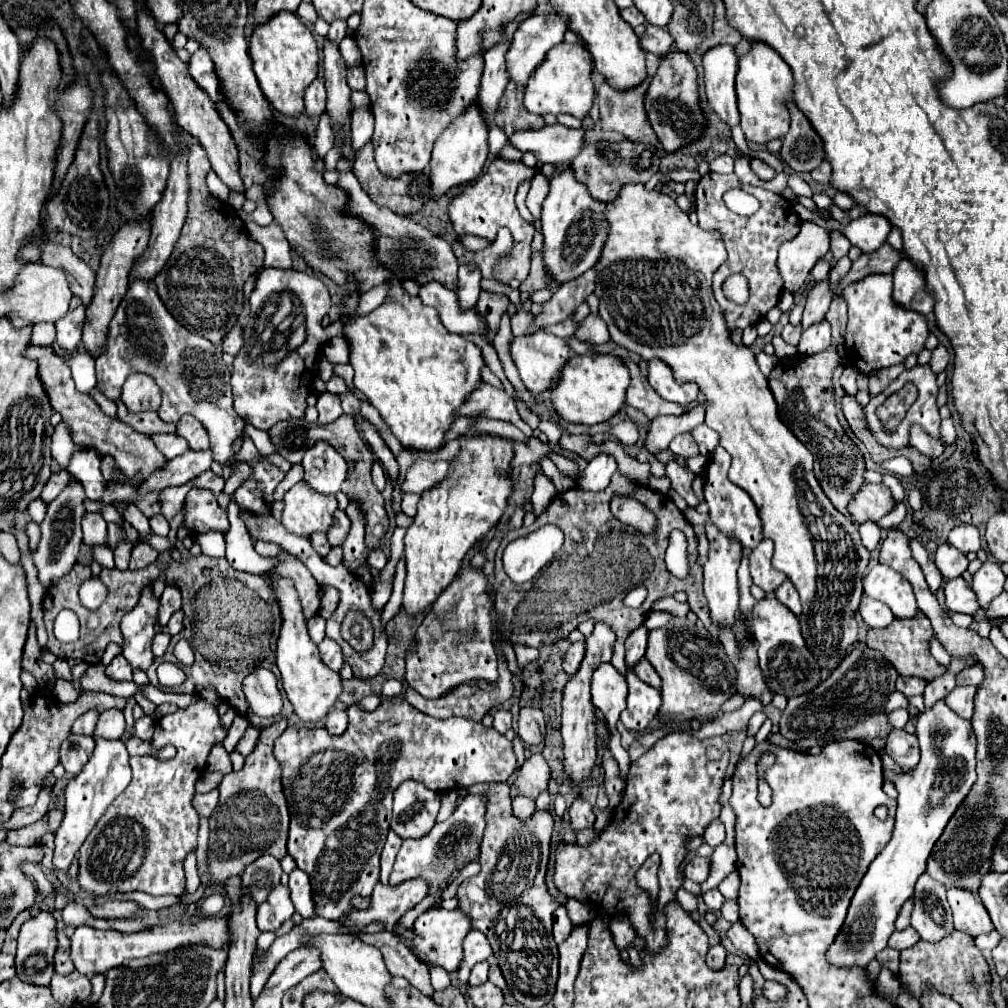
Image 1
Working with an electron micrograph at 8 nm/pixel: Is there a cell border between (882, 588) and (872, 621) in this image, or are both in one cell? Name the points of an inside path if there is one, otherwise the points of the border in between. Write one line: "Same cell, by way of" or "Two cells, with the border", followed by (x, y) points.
Two cells, with the border (863, 595), (869, 596), (874, 600), (879, 600), (880, 602), (887, 604), (888, 608), (892, 610), (892, 614), (894, 614), (895, 619)

